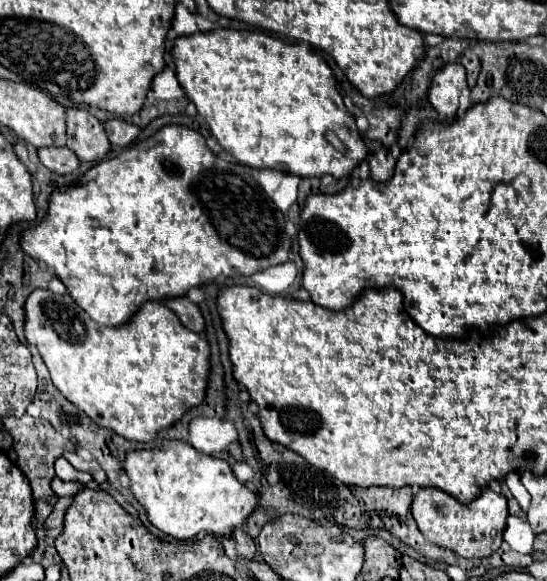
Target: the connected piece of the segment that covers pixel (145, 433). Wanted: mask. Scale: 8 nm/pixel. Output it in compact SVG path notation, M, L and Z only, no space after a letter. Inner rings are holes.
M35 290L25 302L25 338L37 346L59 392L93 422L111 428L127 440L155 442L161 430L177 424L191 408L199 406L207 394L211 374L209 344L199 334L187 330L179 318L175 318L175 312L161 302L145 302L131 322L107 328L91 320L69 294L57 296L49 290Z

